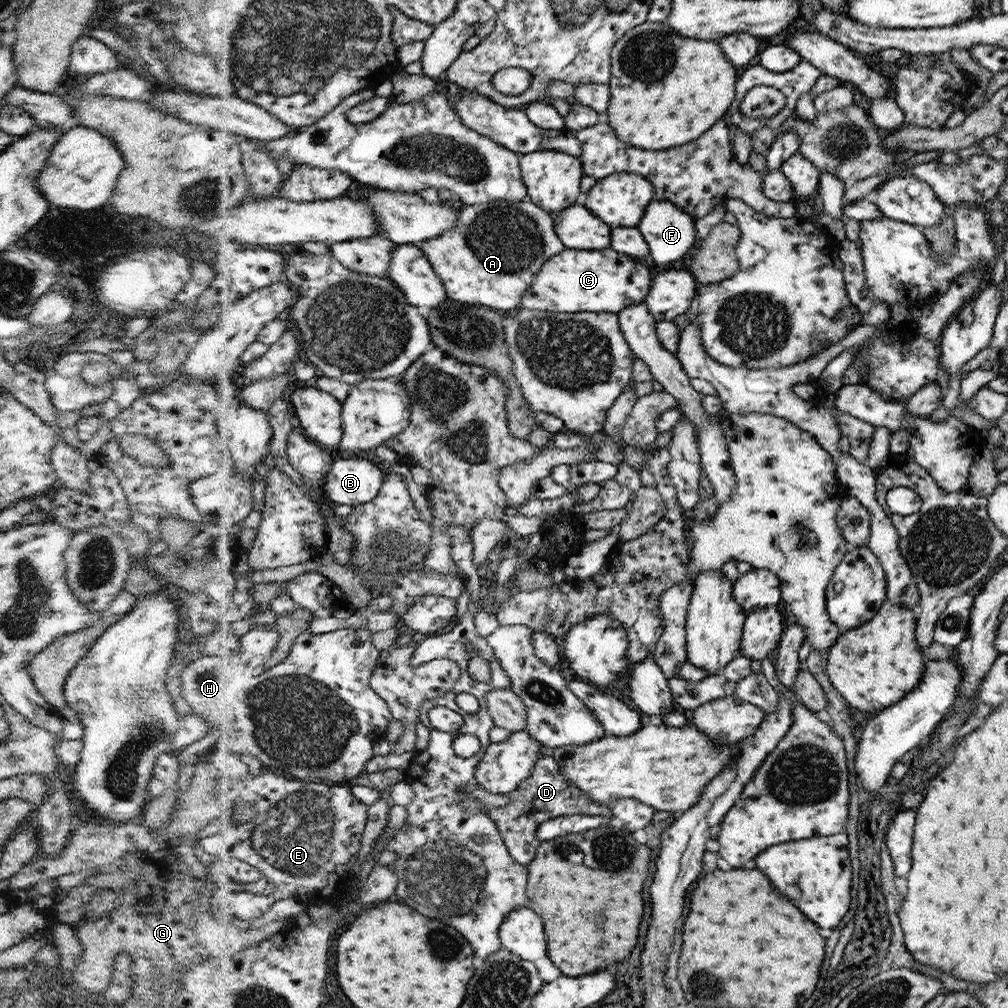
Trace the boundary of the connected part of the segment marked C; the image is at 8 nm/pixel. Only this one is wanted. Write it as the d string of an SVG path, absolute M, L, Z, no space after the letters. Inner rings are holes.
M611 247L598 250L565 249L548 259L519 308L560 313L612 312L618 314L632 304L643 302L652 284L649 262L640 261Z

